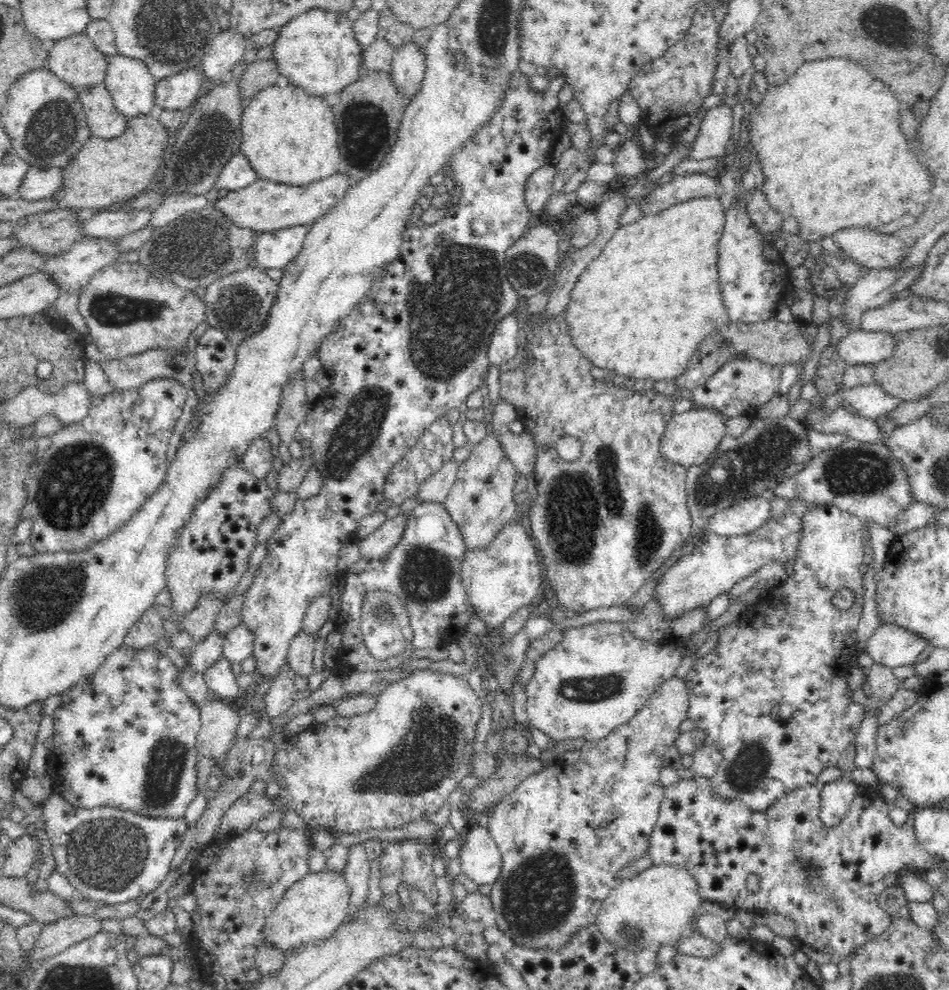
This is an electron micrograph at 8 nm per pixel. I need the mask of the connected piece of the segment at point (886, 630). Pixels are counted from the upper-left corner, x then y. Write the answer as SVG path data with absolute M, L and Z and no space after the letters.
M881 622L867 641L867 653L875 663L896 668L914 665L928 641L902 625Z

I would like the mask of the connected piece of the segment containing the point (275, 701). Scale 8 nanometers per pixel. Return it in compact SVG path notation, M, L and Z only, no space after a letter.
M286 664L273 680L268 693L262 696L266 703L265 714L272 722L274 718L278 718L280 714L288 712L290 706L296 700L296 690L294 688L294 681L297 674L292 671L292 668Z

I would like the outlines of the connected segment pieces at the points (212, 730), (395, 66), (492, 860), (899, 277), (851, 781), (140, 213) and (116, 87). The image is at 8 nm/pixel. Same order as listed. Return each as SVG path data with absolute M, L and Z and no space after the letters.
M217 697L211 698L210 701L207 700L199 709L201 712L201 729L195 742L197 754L200 758L213 758L222 761L234 743L241 712L233 710Z
M413 41L395 48L390 74L398 91L402 92L409 102L420 92L426 74L426 62L423 52Z
M474 825L461 841L459 850L461 870L468 880L479 884L493 885L502 870L502 857L489 830Z
M923 264L916 265L904 269L903 271L896 271L892 269L869 269L853 286L848 287L848 295L845 303L842 304L843 314L847 324L853 329L858 329L862 315L870 309L875 309L893 301L892 296L896 296L897 292L908 289L909 286L921 275L923 271Z
M847 777L820 786L820 819L826 826L836 826L848 812L857 792L858 779Z
M120 209L94 214L82 222L81 236L118 239L134 231L142 230L150 224L153 211Z
M118 54L107 57L108 69L105 76L105 86L112 96L114 106L126 118L138 117L156 113L156 84L157 82L142 60L136 60Z

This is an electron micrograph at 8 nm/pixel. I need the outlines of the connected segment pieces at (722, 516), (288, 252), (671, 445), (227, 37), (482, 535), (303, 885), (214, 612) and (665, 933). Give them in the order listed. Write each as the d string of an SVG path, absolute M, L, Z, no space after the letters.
M762 495L748 497L715 512L709 518L707 530L719 536L746 536L770 517L770 500Z
M294 225L258 234L254 250L258 266L284 268L300 252L308 231L309 226Z
M695 407L686 412L675 414L672 420L667 422L660 439L661 453L670 462L687 468L704 464L727 434L726 425L724 425L725 420L726 417L721 413L702 407Z
M234 30L220 31L205 48L202 62L204 80L220 82L238 65L246 50L244 35Z
M495 432L473 445L470 456L459 464L456 482L443 505L458 525L467 551L486 549L505 524L518 520L519 507L512 501L516 475L517 470L506 456Z
M328 869L310 871L284 891L272 914L265 922L264 941L280 948L288 956L293 948L327 939L345 922L349 914L350 887L342 872Z
M204 594L196 608L179 622L180 630L185 630L197 643L199 640L204 640L206 636L214 632L214 624L217 616L222 608L222 602L215 598L212 594Z
M650 863L644 871L629 879L620 880L601 904L595 924L606 940L620 945L624 950L632 952L634 956L641 949L658 950L661 946L676 944L682 934L690 929L690 922L702 902L702 897L698 893L698 883L688 869L672 864Z

